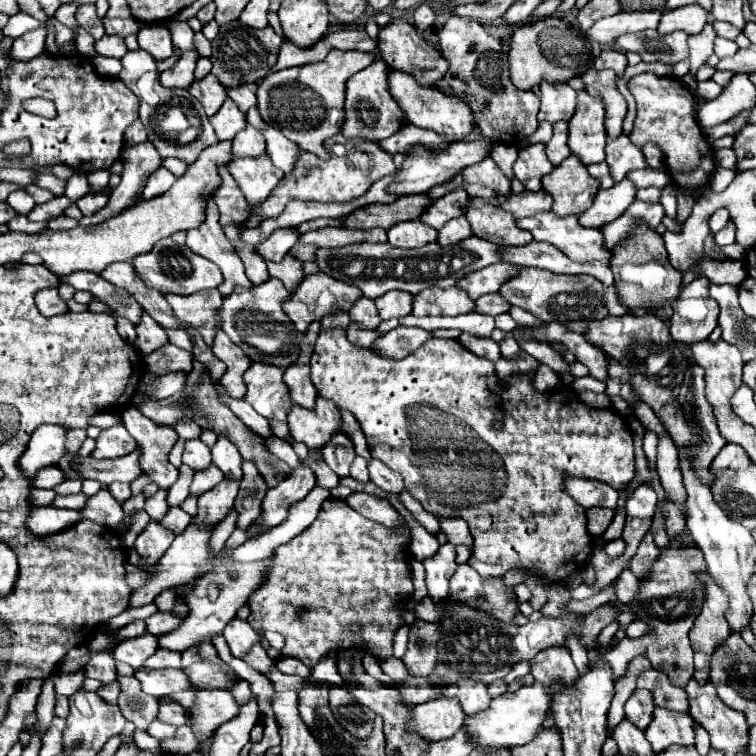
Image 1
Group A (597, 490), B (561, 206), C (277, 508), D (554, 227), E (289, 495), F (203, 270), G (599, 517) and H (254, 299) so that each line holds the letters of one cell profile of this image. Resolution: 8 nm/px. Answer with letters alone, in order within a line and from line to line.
A
B
C E
D
F
G
H

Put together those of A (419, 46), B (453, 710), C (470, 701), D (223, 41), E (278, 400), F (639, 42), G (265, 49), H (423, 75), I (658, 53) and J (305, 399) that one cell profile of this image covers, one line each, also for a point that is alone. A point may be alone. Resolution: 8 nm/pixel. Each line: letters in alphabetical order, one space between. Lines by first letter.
A H
B
C
D G
E
F I
J

